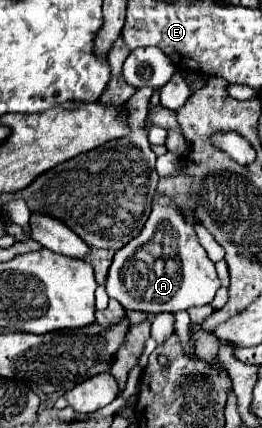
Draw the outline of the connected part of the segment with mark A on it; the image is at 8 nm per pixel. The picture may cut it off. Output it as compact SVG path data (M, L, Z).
M156 194L152 212L142 232L114 254L106 276L106 292L126 310L144 312L178 312L192 306L210 304L220 280L214 262L200 246L192 224L186 222L182 210L174 206L174 198Z

